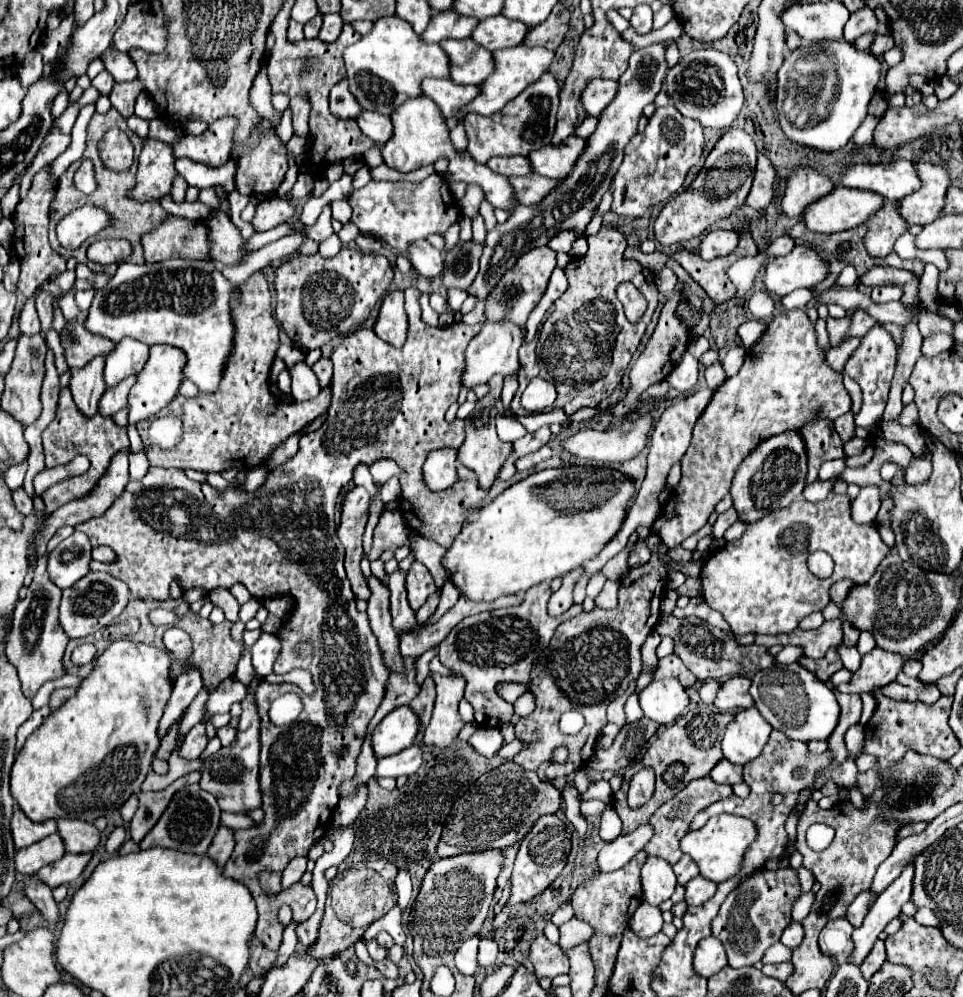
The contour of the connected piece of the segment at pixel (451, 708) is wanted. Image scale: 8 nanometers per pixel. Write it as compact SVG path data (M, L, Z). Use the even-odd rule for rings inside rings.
M431 672L431 678L437 688L437 700L433 708L433 716L429 726L425 728L423 742L435 748L447 748L463 728L463 720L457 712L459 700L463 698L465 680L463 678L447 678L437 672Z

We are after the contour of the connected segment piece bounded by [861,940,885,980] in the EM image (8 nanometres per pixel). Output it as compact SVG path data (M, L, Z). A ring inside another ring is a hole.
M877 940L875 946L873 946L873 950L865 958L865 962L861 964L861 972L863 972L865 980L869 980L883 966L883 962L885 962L885 944L881 940Z

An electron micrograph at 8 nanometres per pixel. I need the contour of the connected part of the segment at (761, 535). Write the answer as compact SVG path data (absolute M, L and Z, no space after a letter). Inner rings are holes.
M831 494L827 500L811 504L805 500L795 500L791 506L777 510L775 514L767 514L767 518L761 518L759 522L753 522L747 526L741 538L727 542L719 552L707 558L707 562L701 566L701 588L705 602L721 612L725 620L731 626L731 632L735 636L741 634L789 634L797 628L799 620L805 618L811 612L821 612L825 604L829 602L829 588L843 578L853 580L855 584L867 582L879 562L889 554L889 548L883 544L875 524L855 524L851 520L851 502L849 498ZM815 550L825 550L833 562L835 572L831 578L821 580L815 578L807 568L807 558Z

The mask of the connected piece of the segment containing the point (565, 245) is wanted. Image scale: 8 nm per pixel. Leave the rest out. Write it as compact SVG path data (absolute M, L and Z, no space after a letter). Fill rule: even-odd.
M559 232L559 234L555 234L555 236L549 240L549 248L553 248L556 253L568 253L575 238L577 238L577 236L575 236L573 232Z

